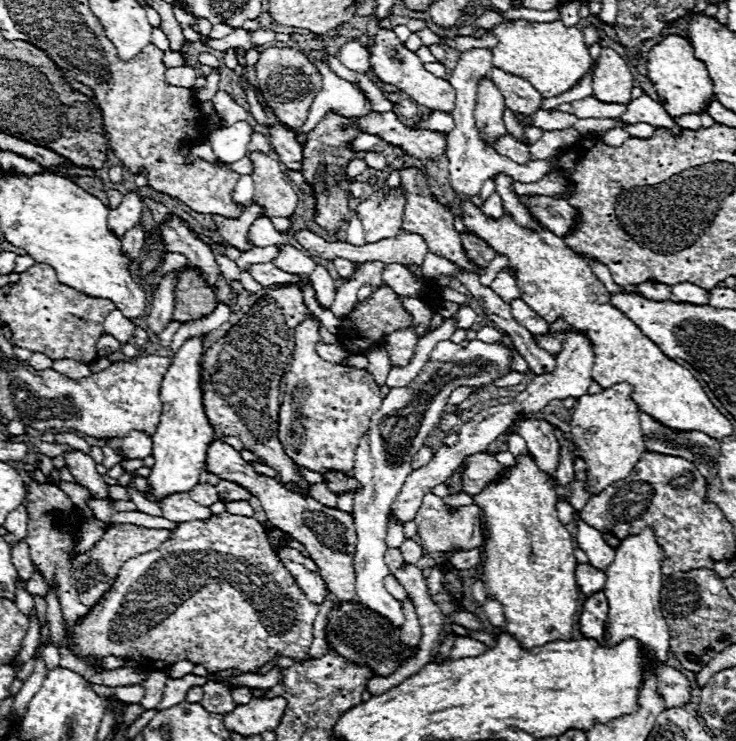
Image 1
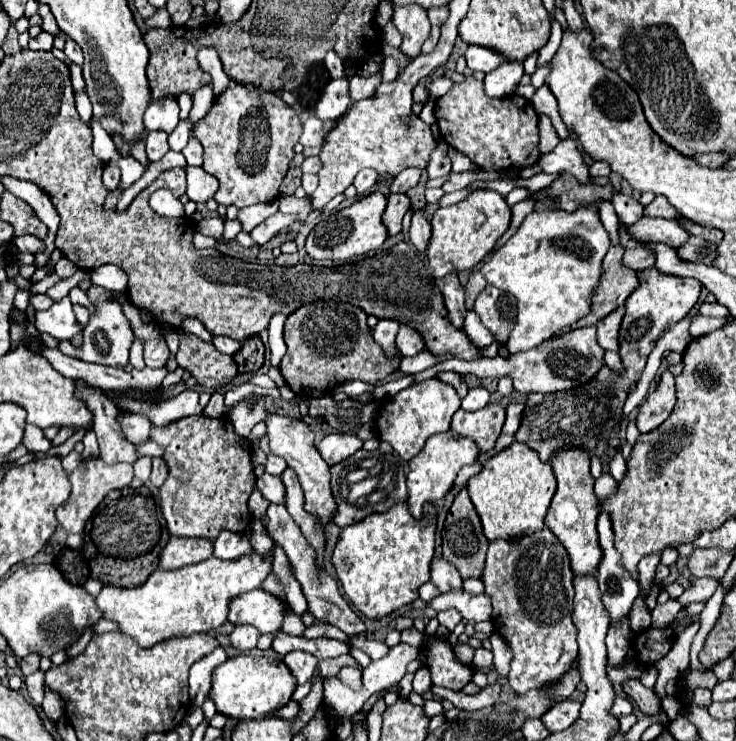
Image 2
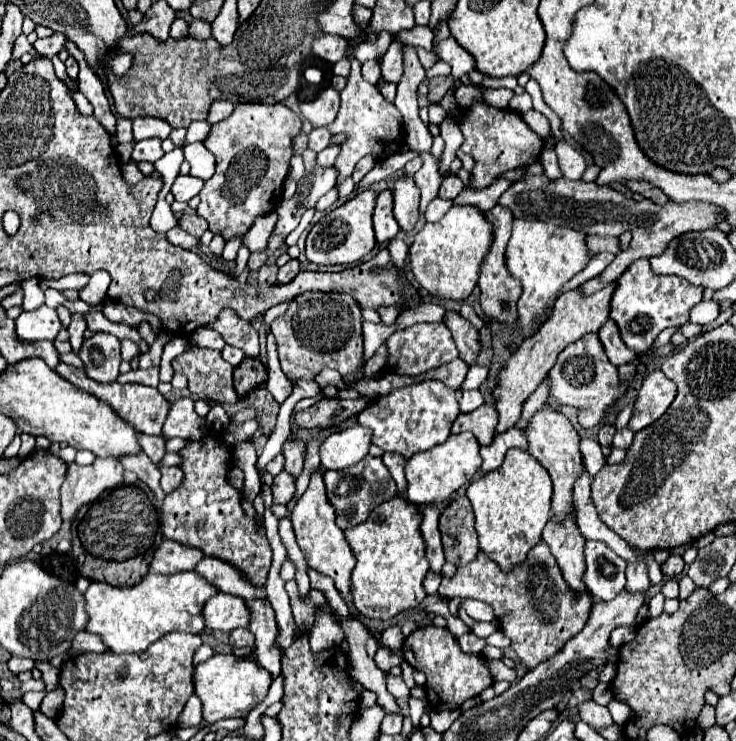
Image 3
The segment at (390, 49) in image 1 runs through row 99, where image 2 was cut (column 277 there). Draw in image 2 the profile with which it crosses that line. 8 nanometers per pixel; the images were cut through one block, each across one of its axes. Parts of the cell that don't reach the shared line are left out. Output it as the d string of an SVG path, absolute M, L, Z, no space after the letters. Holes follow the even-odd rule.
M266 412L264 424L266 424L266 436L270 438L272 454L284 458L286 464L298 474L298 480L302 484L304 498L306 498L306 510L316 514L316 516L320 516L322 524L326 526L332 520L336 502L334 502L332 492L330 492L330 468L326 466L324 458L320 458L320 452L314 446L312 430L302 420L296 420L296 418L290 418L290 416L282 416L278 412Z

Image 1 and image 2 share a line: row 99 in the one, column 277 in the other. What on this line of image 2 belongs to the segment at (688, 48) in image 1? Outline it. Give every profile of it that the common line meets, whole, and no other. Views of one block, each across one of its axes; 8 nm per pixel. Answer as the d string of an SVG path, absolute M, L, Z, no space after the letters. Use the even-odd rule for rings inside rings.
M240 654L228 658L222 666L214 670L210 698L216 702L218 712L226 714L228 718L256 720L284 708L290 702L296 688L298 688L298 680L282 660Z

